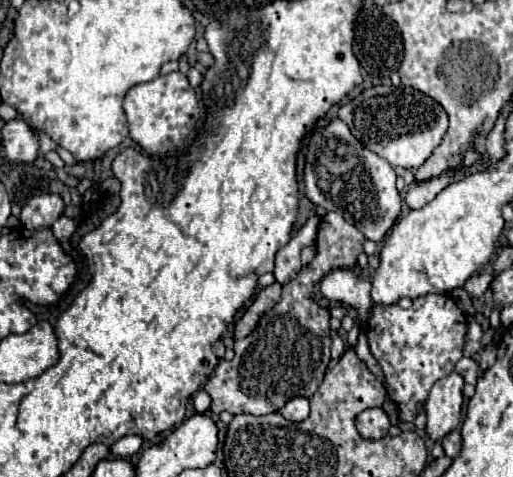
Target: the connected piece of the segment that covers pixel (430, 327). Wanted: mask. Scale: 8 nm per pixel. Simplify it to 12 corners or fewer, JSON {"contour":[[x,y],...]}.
{"contour":[[450,295],[376,305],[368,343],[402,421],[462,357]]}

